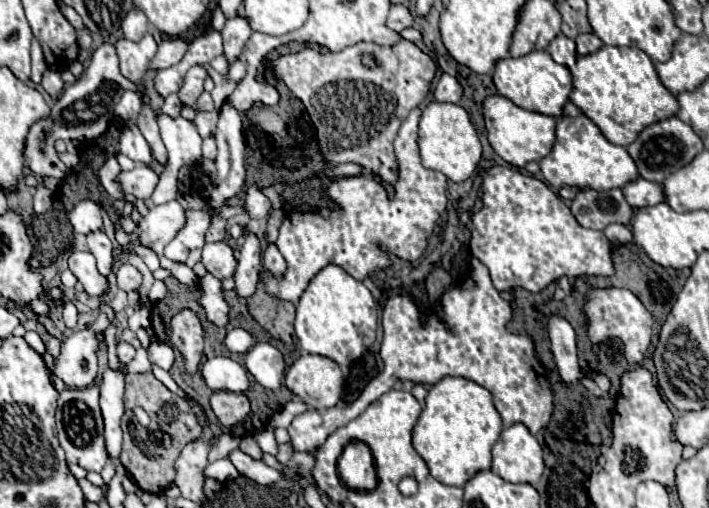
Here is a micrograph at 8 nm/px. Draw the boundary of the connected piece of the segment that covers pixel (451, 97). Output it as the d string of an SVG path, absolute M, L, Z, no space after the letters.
M442 74L442 78L438 80L436 88L434 88L434 98L438 102L460 102L462 98L462 86L458 84L458 80L450 74Z

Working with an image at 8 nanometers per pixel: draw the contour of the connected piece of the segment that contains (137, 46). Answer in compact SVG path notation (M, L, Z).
M146 34L138 42L132 42L128 38L118 38L114 48L120 58L120 72L130 82L140 82L142 76L148 72L150 58L156 54L158 46L156 46L152 34Z

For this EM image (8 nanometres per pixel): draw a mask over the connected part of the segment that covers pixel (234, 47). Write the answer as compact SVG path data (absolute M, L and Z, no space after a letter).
M236 16L234 20L226 20L226 26L222 28L222 38L224 38L224 54L230 64L234 64L240 58L250 34L252 28L248 26L246 18Z

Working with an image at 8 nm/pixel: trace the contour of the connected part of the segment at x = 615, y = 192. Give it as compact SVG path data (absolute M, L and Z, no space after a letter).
M620 188L600 192L580 190L572 200L570 210L578 224L592 230L604 230L614 222L630 224L632 218L632 208L626 204Z

